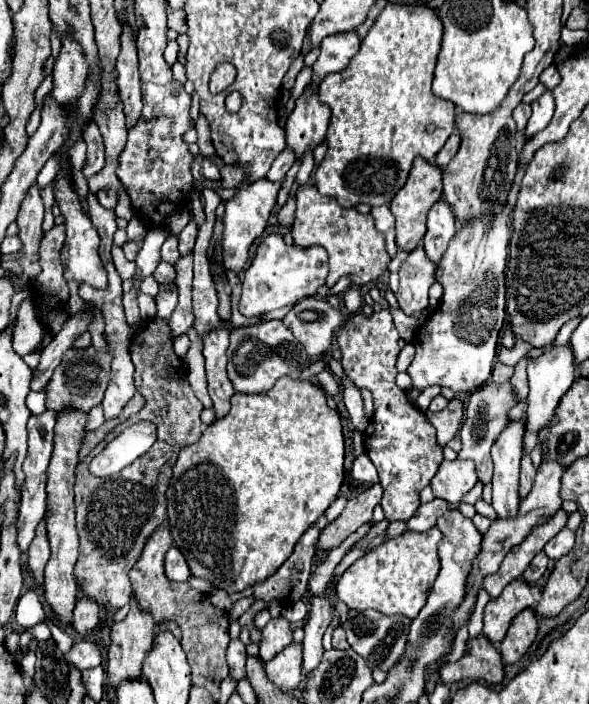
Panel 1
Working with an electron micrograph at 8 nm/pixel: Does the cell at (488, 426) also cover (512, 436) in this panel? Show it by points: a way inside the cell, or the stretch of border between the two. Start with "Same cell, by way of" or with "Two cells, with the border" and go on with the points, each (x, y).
Two cells, with the border (491, 482), (494, 471), (494, 463), (490, 454), (491, 447), (510, 420)

